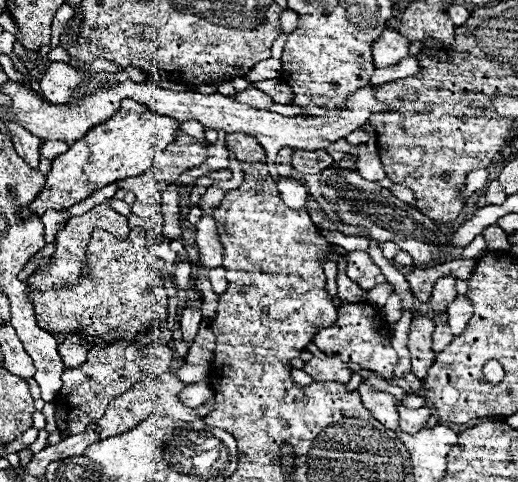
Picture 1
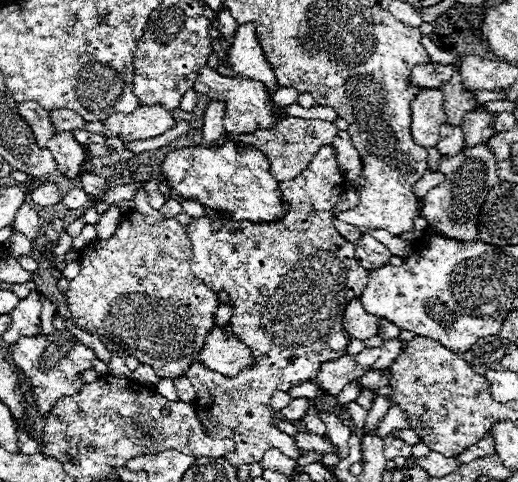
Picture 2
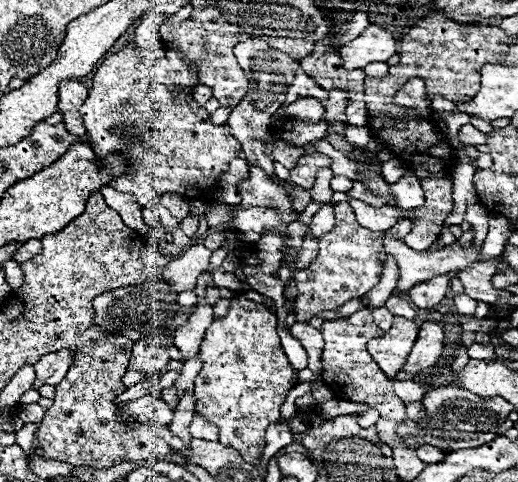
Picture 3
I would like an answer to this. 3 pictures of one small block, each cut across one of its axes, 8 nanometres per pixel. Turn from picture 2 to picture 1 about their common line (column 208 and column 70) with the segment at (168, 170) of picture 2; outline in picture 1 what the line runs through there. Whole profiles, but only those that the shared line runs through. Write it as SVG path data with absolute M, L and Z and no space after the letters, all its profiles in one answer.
M124 100L120 110L108 122L92 128L82 140L74 142L66 154L52 160L52 168L46 174L46 184L36 200L20 210L22 218L30 214L42 218L48 210L66 210L74 204L90 198L100 188L114 184L118 180L140 176L152 168L156 152L164 152L170 142L174 142L178 130L178 120L158 116L134 100Z

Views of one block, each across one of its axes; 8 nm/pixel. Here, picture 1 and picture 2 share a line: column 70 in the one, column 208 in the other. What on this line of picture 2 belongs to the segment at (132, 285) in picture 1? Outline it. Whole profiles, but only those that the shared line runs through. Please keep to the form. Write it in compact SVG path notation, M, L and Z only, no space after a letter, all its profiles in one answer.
M128 210L110 238L96 238L82 248L80 274L66 294L72 320L82 330L118 344L122 354L152 366L160 378L184 376L198 360L218 308L218 294L192 274L190 262L192 244L186 226L176 218L150 226L140 212Z

